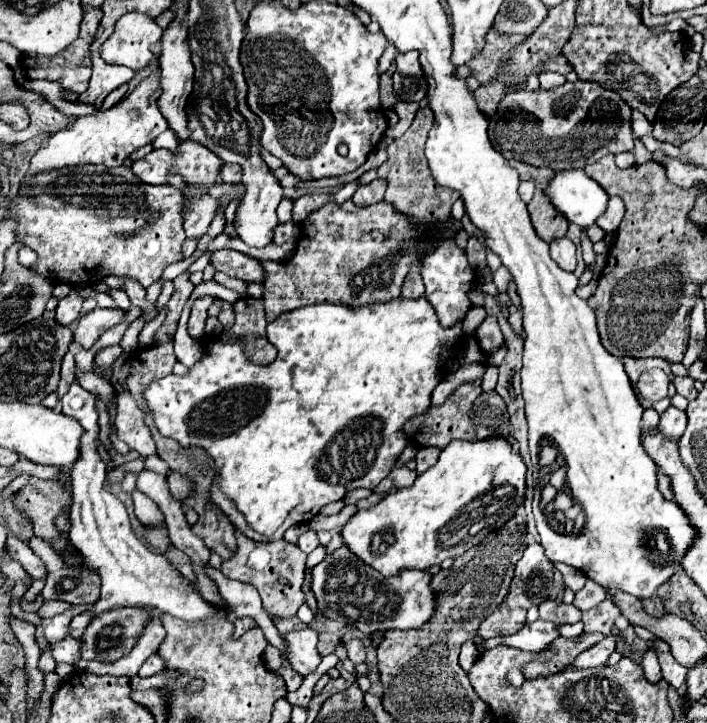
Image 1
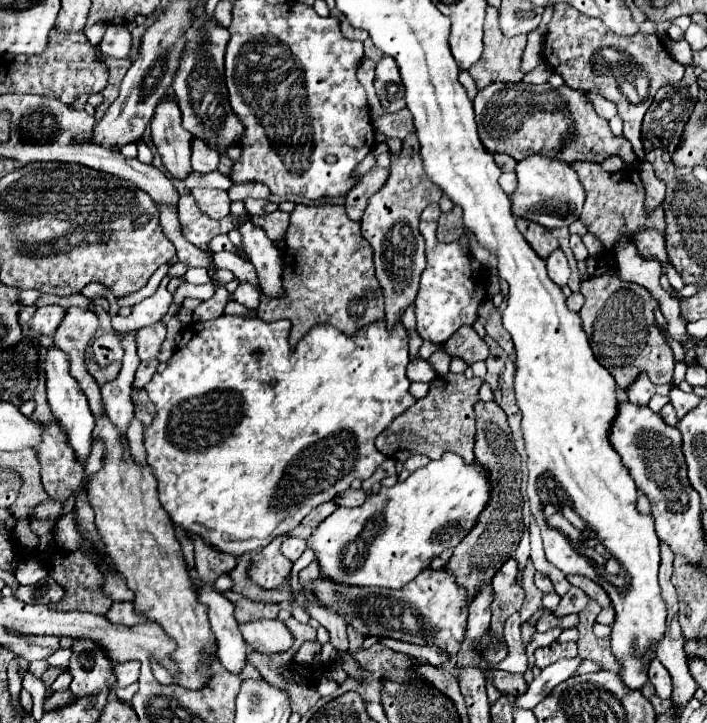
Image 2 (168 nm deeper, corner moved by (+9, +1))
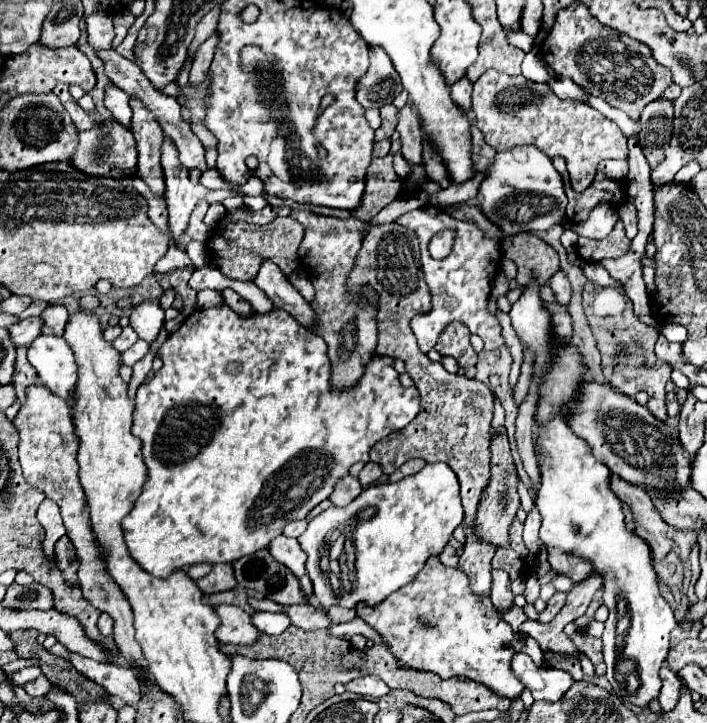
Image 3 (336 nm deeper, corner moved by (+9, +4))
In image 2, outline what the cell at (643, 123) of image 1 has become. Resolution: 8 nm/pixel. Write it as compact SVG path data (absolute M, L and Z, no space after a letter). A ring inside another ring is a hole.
M587 93L587 97L589 97L591 105L597 109L597 115L599 115L599 117L603 117L603 119L611 119L611 117L617 115L615 105L611 105L611 103L609 103L607 99L603 99L601 95L597 95L597 93Z

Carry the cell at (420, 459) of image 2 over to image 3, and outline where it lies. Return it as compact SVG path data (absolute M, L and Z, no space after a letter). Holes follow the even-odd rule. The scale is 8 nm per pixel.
M415 458L415 460L405 462L401 468L397 468L397 470L389 476L389 482L399 482L401 478L405 478L405 476L411 476L411 474L419 472L425 464L427 464L427 462L423 462L423 458Z

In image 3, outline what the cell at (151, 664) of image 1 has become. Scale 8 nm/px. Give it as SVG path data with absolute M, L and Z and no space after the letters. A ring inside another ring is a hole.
M71 654L69 662L83 676L87 676L93 682L97 682L99 686L103 686L107 690L107 694L119 696L125 704L131 704L131 706L137 704L141 688L139 688L137 676L129 668L117 666L117 664L97 662L97 660L91 660L91 658L83 658L79 654Z

